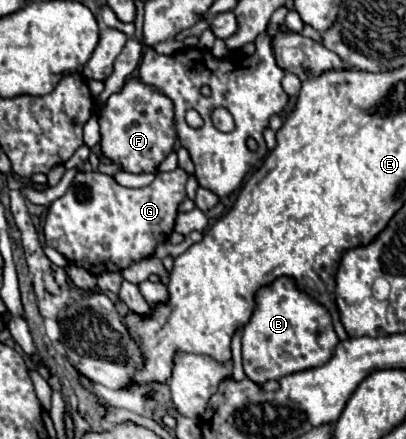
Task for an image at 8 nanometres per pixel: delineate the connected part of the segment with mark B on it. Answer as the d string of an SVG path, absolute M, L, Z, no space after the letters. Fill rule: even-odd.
M278 278L256 294L256 312L242 332L244 372L250 380L256 380L256 384L278 380L280 376L324 364L336 344L338 336L328 310L310 296L304 296L292 280Z

